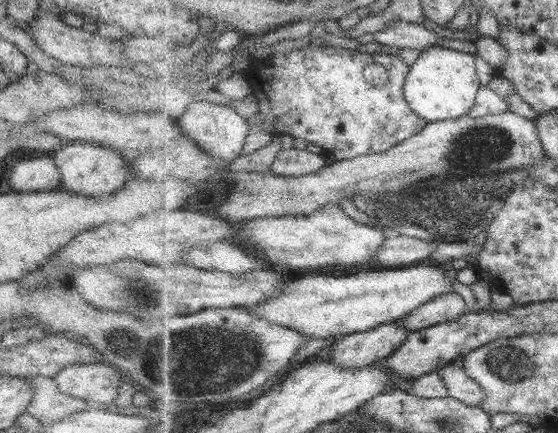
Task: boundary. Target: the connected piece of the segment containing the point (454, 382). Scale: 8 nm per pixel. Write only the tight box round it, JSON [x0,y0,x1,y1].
[437,364,486,407]

